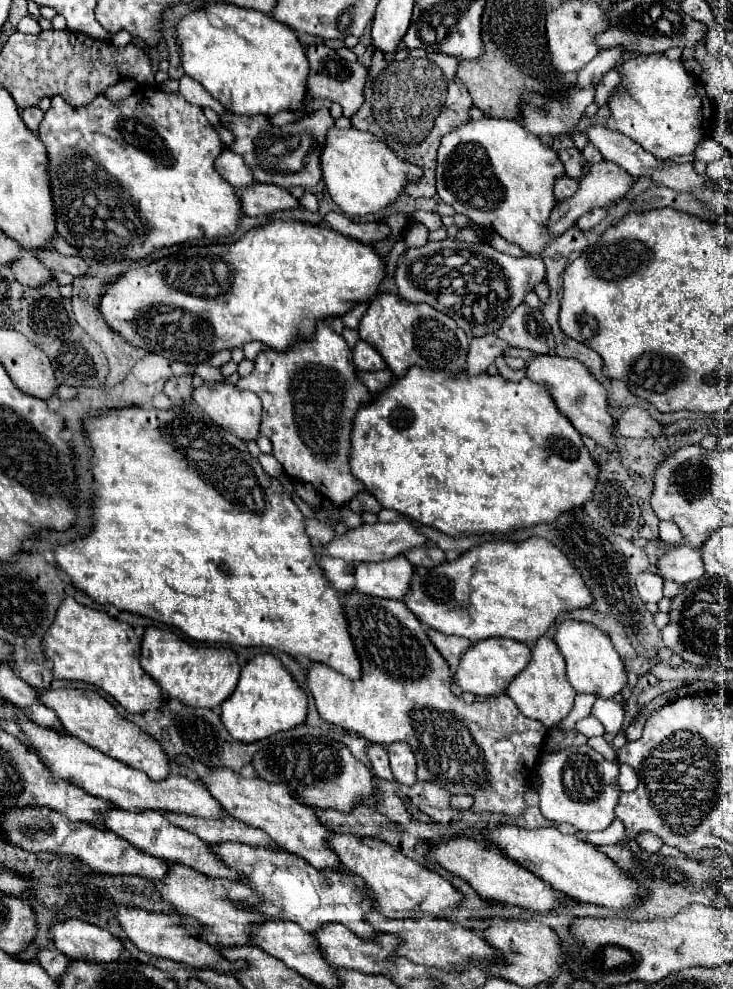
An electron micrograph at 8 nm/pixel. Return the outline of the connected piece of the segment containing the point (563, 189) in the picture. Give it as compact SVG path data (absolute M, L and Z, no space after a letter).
M566 173L560 175L560 177L554 181L554 197L556 197L556 201L570 199L570 197L578 191L578 183L580 183L580 179L572 179L572 177L568 177Z

